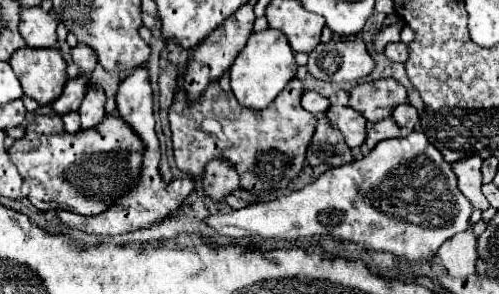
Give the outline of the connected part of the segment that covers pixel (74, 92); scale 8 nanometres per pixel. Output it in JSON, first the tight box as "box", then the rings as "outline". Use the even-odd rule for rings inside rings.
{"box":[52,76,90,114],"outline":[[[76,76],[72,80],[68,80],[62,96],[52,104],[52,108],[58,112],[58,114],[68,114],[72,110],[78,110],[82,98],[86,96],[86,90],[90,86],[90,76]]]}

